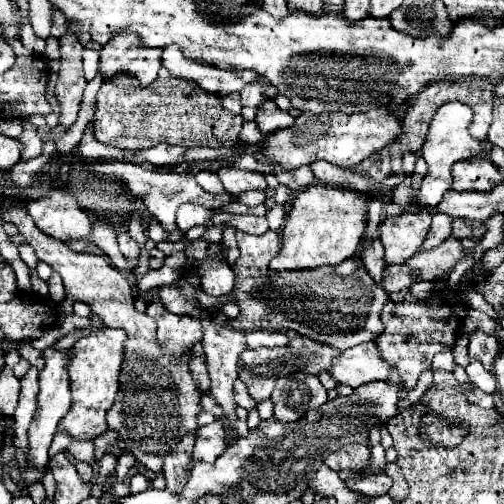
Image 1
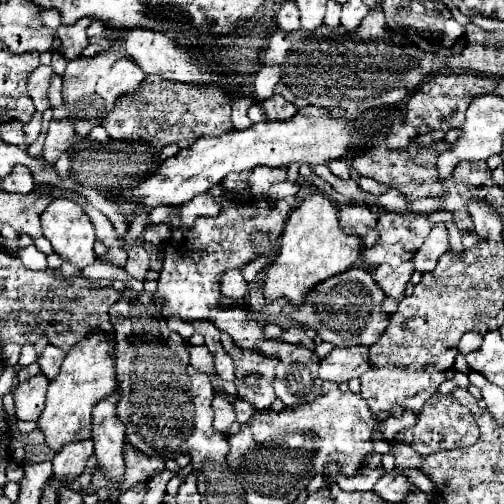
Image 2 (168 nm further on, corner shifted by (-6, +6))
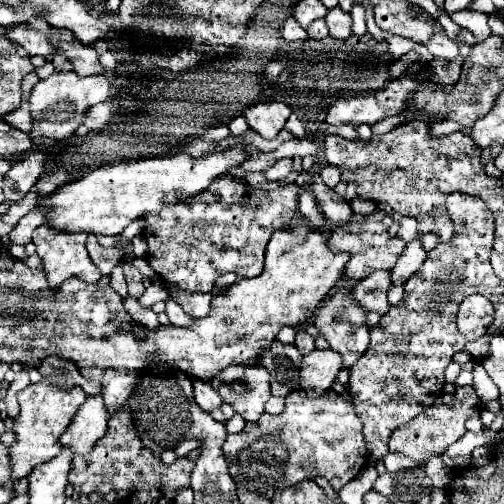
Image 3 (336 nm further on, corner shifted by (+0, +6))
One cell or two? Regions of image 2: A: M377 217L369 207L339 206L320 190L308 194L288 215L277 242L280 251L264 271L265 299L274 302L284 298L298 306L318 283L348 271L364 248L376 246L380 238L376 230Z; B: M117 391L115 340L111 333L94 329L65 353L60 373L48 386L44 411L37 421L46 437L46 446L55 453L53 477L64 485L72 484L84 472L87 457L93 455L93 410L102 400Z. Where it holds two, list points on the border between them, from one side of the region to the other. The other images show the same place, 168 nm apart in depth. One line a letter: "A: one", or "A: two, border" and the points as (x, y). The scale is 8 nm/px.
A: two, border (339, 206), (339, 224), (348, 233), (355, 234), (361, 240), (363, 248)
B: two, border (91, 439), (86, 438), (66, 443), (54, 452)

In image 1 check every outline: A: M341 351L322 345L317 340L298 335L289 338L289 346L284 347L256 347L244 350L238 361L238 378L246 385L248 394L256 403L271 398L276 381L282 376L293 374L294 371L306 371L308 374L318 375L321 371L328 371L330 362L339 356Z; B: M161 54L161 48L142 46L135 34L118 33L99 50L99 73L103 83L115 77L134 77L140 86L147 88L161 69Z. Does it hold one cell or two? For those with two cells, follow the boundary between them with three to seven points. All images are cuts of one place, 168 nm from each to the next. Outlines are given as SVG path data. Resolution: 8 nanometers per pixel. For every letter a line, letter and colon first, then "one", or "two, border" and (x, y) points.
A: one
B: one

